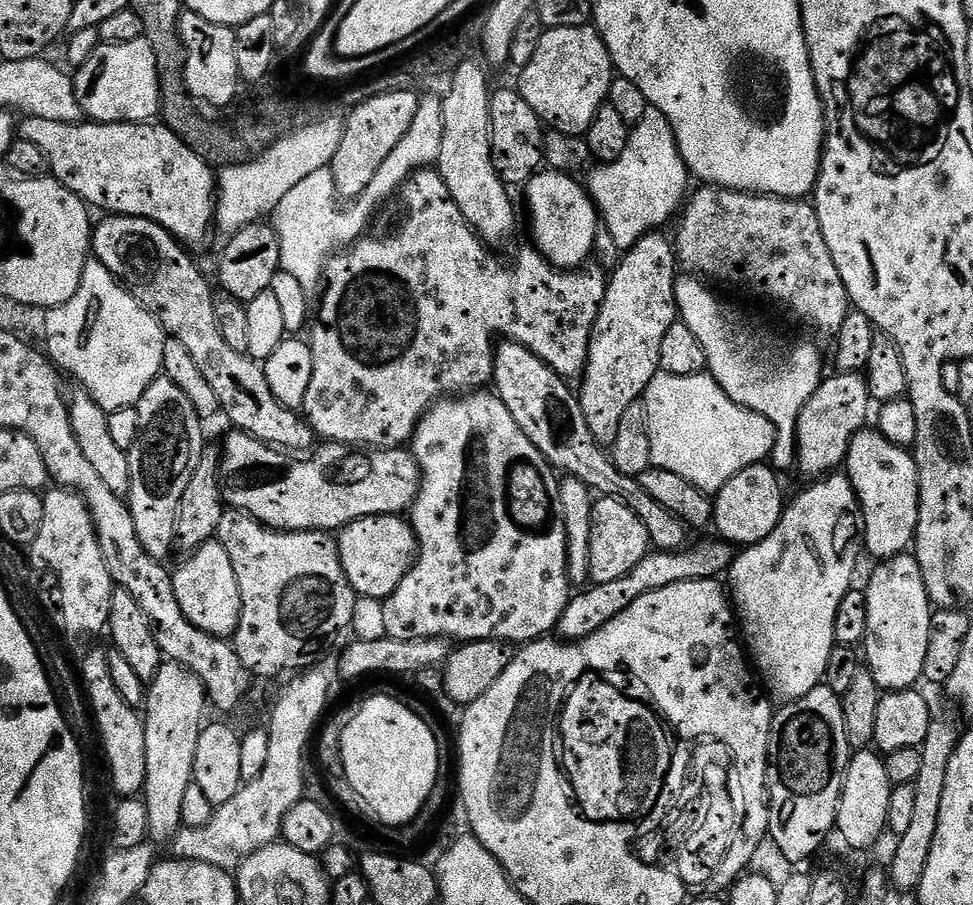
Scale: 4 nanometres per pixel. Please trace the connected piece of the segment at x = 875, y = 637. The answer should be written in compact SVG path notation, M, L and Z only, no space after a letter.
M905 554L889 560L881 560L875 565L872 577L868 580L868 588L864 592L866 598L866 622L868 634L862 652L866 657L867 671L871 672L874 682L884 692L902 692L921 683L926 666L926 650L930 646L930 626L934 605L926 584L922 582L922 572L915 555Z

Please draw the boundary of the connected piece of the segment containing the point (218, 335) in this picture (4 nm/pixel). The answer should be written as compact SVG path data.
M108 214L103 219L101 224L99 221L92 229L91 255L100 260L102 266L110 270L110 274L114 274L114 278L127 288L128 293L164 327L165 333L171 339L186 346L186 351L194 357L198 370L202 370L206 383L213 388L214 395L218 397L220 411L225 417L228 415L231 427L281 450L311 449L317 443L318 437L303 415L291 408L283 408L278 398L274 398L270 382L266 382L263 367L251 356L231 348L226 338L222 338L222 330L218 330L218 322L214 318L216 296L208 285L207 278L200 273L199 266L188 257L189 249L165 228L141 216Z

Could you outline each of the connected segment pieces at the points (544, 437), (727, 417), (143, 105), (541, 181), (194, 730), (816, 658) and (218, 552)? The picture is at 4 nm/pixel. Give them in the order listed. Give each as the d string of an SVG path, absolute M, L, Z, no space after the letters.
M508 338L494 348L493 389L495 395L510 410L510 418L518 422L522 434L538 446L538 450L557 473L578 478L591 488L597 497L609 496L634 510L642 518L642 526L648 531L649 545L658 552L679 552L687 549L690 529L660 502L654 502L648 491L635 476L624 476L615 468L609 453L590 434L586 426L586 414L582 414L579 395L568 389L569 381L559 376L553 368L543 364L525 344Z
M659 371L642 401L648 415L651 467L670 470L706 494L720 492L734 474L771 457L774 425L762 414L738 406L710 375L675 376Z
M135 40L121 44L103 42L86 58L86 62L75 73L74 83L80 111L89 121L97 124L139 124L152 122L160 116L160 79L158 62L154 62L154 50L148 40Z
M541 170L528 181L528 216L532 219L534 247L561 270L576 270L585 263L596 244L598 211L587 187L575 175L567 172Z
M165 662L158 674L147 685L146 709L142 719L146 734L146 782L142 799L150 820L148 835L153 841L164 840L181 831L182 797L186 786L194 783L194 753L198 747L198 734L205 723L204 683L180 664Z
M829 474L809 484L812 485L805 492L798 493L793 500L791 497L790 503L785 507L776 529L762 542L747 545L741 551L744 553L741 556L739 553L733 559L732 567L726 573L726 584L730 589L730 603L734 609L735 619L738 621L738 632L742 637L742 643L747 655L750 657L751 663L754 665L755 671L758 673L758 680L762 685L763 691L780 706L793 704L798 698L806 698L806 694L810 694L810 690L814 690L822 683L826 674L826 666L830 662L832 649L837 647L837 642L834 638L834 617L838 615L838 606L841 604L842 598L846 598L846 594L853 591L854 584L852 584L852 579L856 576L856 563L860 560L860 552L862 556L860 503L856 497L856 492L852 489L852 483L848 481L847 475Z
M213 538L189 556L192 557L180 569L172 572L174 594L178 594L178 606L182 606L182 614L186 614L188 621L206 634L235 637L242 598L238 594L238 578L234 578L234 565L230 562L230 554L226 554L220 541Z

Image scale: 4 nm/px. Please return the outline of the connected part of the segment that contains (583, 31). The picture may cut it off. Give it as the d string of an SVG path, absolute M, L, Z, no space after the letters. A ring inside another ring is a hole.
M595 27L549 28L542 34L530 66L519 69L518 76L518 91L540 121L551 131L584 136L590 122L594 122L594 114L608 99L614 69L608 48Z

